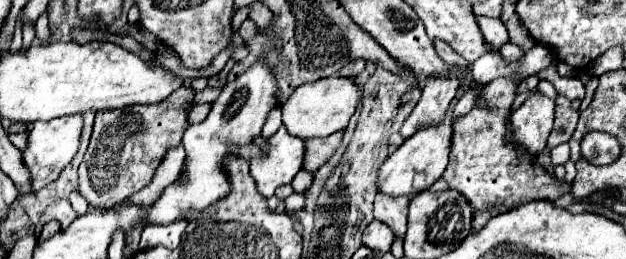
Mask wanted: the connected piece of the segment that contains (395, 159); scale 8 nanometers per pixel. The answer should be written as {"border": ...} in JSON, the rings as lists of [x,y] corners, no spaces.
{"border":[[[460,87],[456,97],[452,100],[446,113],[446,121],[436,125],[436,127],[426,127],[420,129],[416,135],[412,135],[410,139],[404,141],[404,145],[400,145],[380,167],[378,171],[378,179],[376,179],[376,187],[380,193],[390,195],[390,197],[398,197],[398,195],[418,195],[420,191],[426,191],[432,183],[436,183],[446,165],[448,165],[448,155],[450,155],[450,145],[452,145],[452,111],[458,99],[464,95],[466,89]]]}

